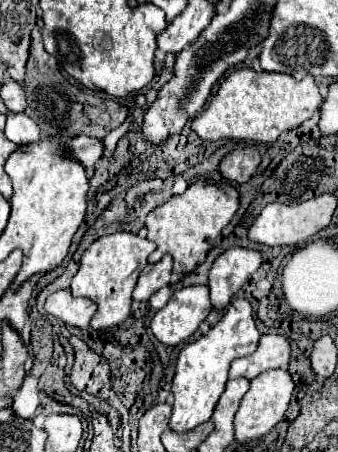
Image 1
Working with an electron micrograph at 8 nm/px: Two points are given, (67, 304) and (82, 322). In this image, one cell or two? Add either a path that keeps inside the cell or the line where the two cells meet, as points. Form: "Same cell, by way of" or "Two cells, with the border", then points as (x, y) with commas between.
Same cell, by way of (72, 315)

